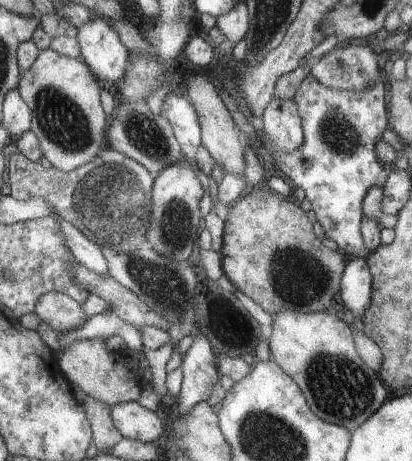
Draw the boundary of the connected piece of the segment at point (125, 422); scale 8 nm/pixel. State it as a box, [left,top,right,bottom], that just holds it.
[111,401,164,443]

